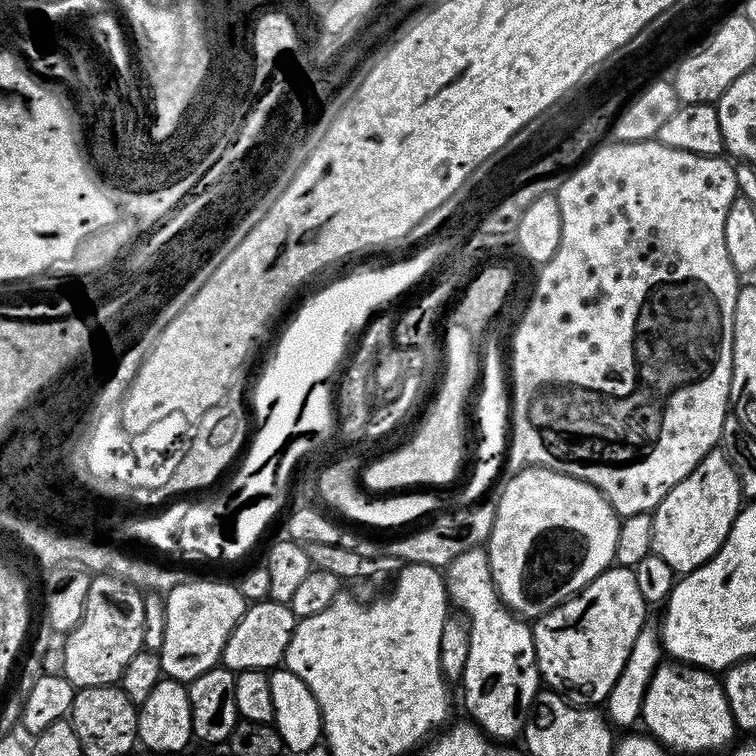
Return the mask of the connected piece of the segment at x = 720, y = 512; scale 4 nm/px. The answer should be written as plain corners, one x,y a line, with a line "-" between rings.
713,450
678,482
662,498
662,502
652,512
652,521
654,522
654,538
652,539
652,550
655,556
663,558
670,567
678,574
693,572
698,570
726,542
730,534
730,526
734,526
734,518
740,513
742,507
742,493
740,490
740,479
734,470
732,463
728,461
728,455
723,450

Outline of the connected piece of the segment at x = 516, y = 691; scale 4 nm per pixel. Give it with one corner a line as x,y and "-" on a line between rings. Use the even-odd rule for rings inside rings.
483,547
466,550
466,554
458,554
454,562
446,569
448,594
453,605
456,604
470,630
470,650
466,654
466,666
462,677
464,684
464,708
469,712
477,728
485,736
496,742
512,742
524,730
524,721
528,718
536,693
541,691
542,681
536,665
534,654
534,638
532,629
521,617
510,611
501,600
496,584
492,581
492,571
487,551

